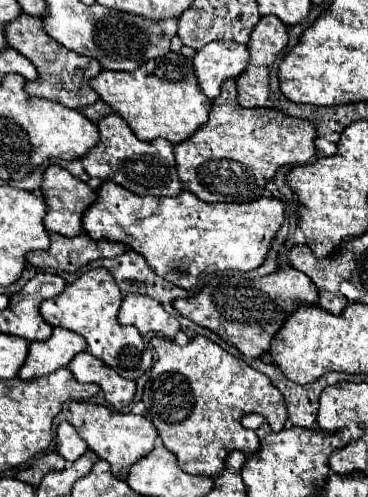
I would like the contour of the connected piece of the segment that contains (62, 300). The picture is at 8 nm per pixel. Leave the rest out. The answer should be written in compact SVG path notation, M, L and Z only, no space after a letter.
M90 269L82 273L74 283L66 285L64 293L56 299L44 301L40 315L52 327L64 327L88 341L88 351L112 367L118 375L136 381L152 365L152 349L142 341L136 327L120 327L116 321L122 303L122 293L116 287L114 277L108 269Z

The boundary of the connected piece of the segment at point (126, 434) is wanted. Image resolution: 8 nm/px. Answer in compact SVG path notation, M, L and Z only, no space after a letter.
M72 401L70 403L70 423L74 425L74 429L80 433L80 437L88 443L88 447L104 461L110 463L112 473L118 479L126 479L130 467L146 457L156 443L156 427L152 427L152 421L148 421L142 415L134 415L134 413L118 413L112 411L110 407L104 405L94 405L94 403L86 403L86 401Z

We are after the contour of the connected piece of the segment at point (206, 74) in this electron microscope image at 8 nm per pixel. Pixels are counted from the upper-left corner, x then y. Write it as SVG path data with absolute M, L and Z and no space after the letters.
M212 41L196 51L192 65L204 95L208 99L216 99L220 95L220 85L226 79L236 79L246 69L248 57L246 45L232 41Z

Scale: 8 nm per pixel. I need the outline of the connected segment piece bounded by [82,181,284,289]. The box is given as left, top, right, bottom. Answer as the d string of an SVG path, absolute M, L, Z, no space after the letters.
M104 181L96 189L96 201L82 217L82 227L92 239L112 239L144 255L150 269L166 281L192 289L198 275L214 271L252 271L266 259L270 243L284 221L282 201L260 197L250 203L204 203L190 191L176 197L136 195Z

